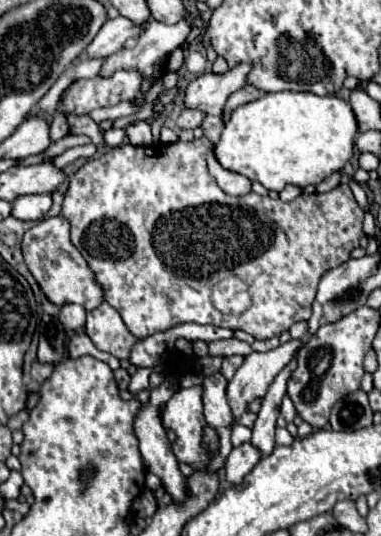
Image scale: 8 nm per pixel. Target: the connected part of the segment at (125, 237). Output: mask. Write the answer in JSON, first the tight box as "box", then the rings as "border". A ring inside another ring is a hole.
{"box":[62,137,364,339],"border":[[[206,137],[150,147],[122,143],[86,161],[70,177],[62,217],[72,225],[72,243],[96,273],[96,281],[104,289],[104,299],[120,313],[130,333],[140,339],[168,331],[180,323],[242,329],[254,339],[280,337],[294,323],[310,317],[322,273],[348,261],[350,251],[358,247],[362,237],[364,211],[358,207],[348,185],[338,185],[328,193],[300,195],[290,203],[256,195],[254,191],[232,197],[208,173],[208,147],[210,141]],[[232,275],[248,285],[252,305],[240,315],[222,315],[212,305],[208,291]]]}

